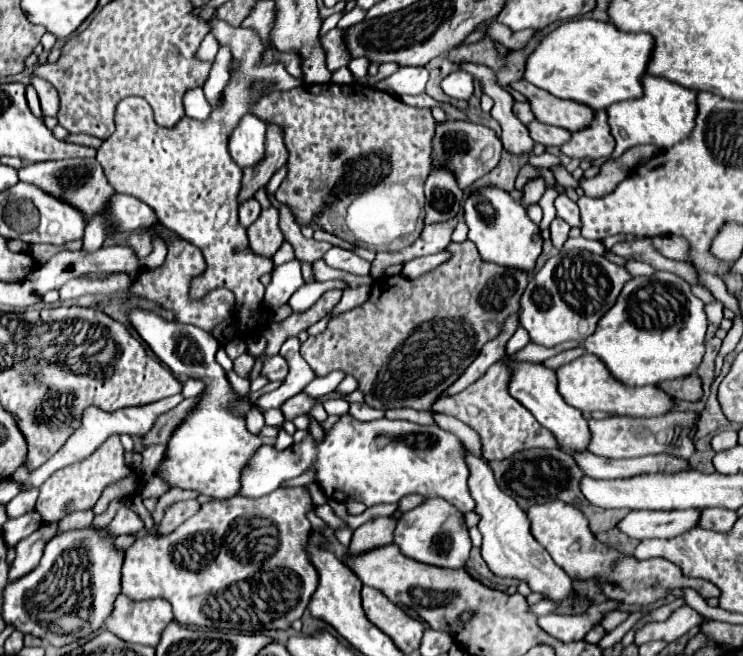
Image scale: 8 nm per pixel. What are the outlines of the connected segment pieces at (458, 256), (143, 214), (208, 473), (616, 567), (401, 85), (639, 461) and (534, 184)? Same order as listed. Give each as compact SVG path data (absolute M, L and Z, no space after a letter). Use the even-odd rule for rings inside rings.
M470 240L462 244L450 244L448 250L452 252L452 258L420 278L380 278L372 284L366 304L332 316L322 334L310 336L302 344L300 354L314 374L326 376L332 370L352 374L358 380L358 390L364 394L364 402L376 410L430 410L444 390L450 388L472 364L480 348L492 340L496 332L500 332L504 318L508 318L512 312L518 312L518 300L528 286L528 272L482 260Z
M116 194L112 198L112 204L108 206L108 212L102 212L100 216L96 216L96 220L88 222L82 240L82 250L92 254L102 248L110 230L130 234L138 228L150 228L156 222L158 216L148 204L128 194Z
M130 310L128 320L138 332L138 336L150 346L150 350L172 370L182 372L188 378L202 380L206 384L204 394L200 396L198 406L188 414L184 424L168 440L166 462L162 462L162 478L170 486L198 490L216 500L228 500L240 490L240 474L262 446L262 438L246 430L246 422L238 416L232 416L232 400L236 392L226 380L226 372L214 360L218 350L218 340L192 324L182 324L176 320L166 320L160 314L148 310Z
M560 500L548 502L548 504L536 504L528 510L528 520L532 524L534 538L552 554L552 560L570 576L576 580L596 580L600 590L606 594L606 598L616 600L620 604L632 604L640 608L650 608L658 600L666 598L670 590L674 588L694 588L704 600L718 598L720 590L708 580L700 578L686 578L676 564L662 560L662 558L650 558L650 560L636 560L630 554L622 554L616 548L600 542L594 532L588 526L588 520L578 508L564 504Z
M400 68L390 78L378 82L376 88L386 90L390 86L398 92L398 96L402 96L402 94L418 96L418 94L424 94L426 82L428 82L428 70L426 68Z
M572 452L578 468L590 478L628 478L654 470L686 470L688 462L670 454L654 454L630 460L612 460L594 456L592 452Z
M536 178L532 182L528 182L524 186L524 196L522 196L522 204L524 206L532 206L532 204L538 204L542 194L544 194L546 186L544 186L544 178Z

